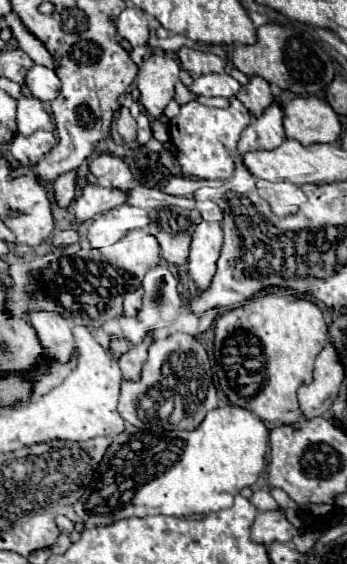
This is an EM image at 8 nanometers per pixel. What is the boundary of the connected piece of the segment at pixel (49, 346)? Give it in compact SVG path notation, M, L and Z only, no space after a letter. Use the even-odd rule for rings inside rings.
M39 312L39 314L31 314L29 316L29 324L35 328L35 334L43 346L43 356L39 362L49 362L49 360L55 360L55 362L69 362L75 354L75 338L71 334L71 322L65 320L61 314L55 314L55 312Z

